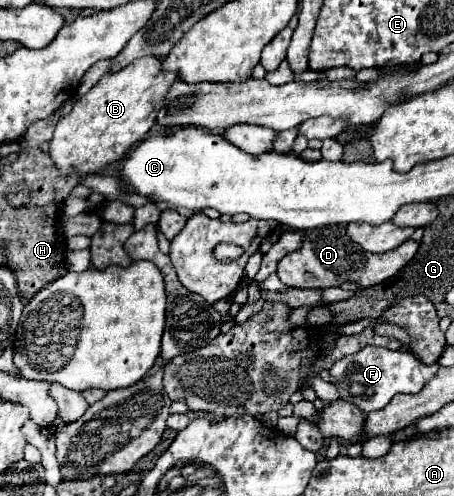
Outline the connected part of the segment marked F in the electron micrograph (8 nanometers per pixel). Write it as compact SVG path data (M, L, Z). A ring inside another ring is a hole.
M364 347L362 351L334 363L330 373L336 379L336 389L344 401L354 403L364 413L372 413L384 409L390 403L390 399L398 393L418 393L430 381L430 375L438 371L438 367L438 363L424 365L406 349L390 351L382 347Z

